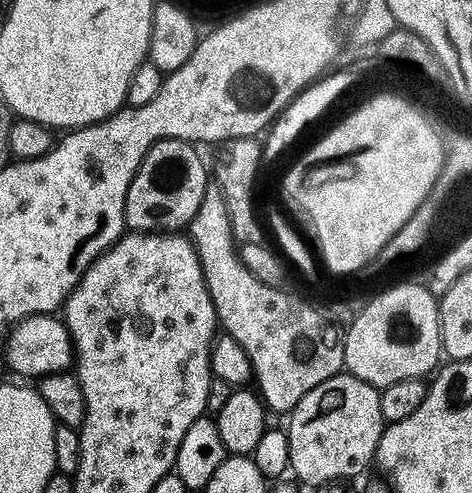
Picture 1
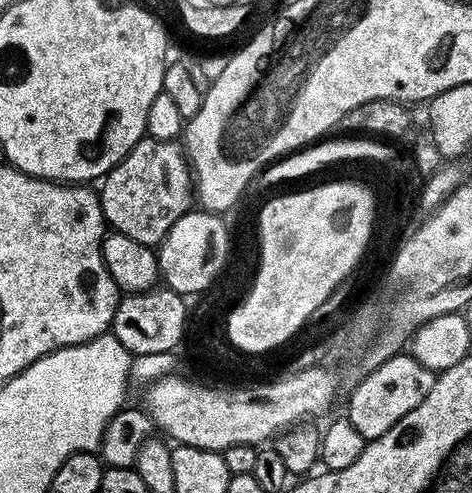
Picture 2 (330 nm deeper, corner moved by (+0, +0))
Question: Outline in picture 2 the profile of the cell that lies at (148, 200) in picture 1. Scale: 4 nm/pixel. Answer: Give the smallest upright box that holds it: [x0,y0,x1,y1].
[98,136,194,247]

